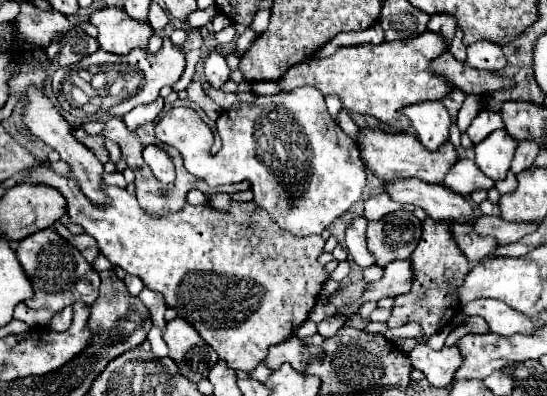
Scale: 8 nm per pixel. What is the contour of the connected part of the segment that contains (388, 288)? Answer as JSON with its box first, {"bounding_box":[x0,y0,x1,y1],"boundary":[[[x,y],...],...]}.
{"bounding_box":[336,260,412,318],"boundary":[[[410,260],[390,262],[384,268],[382,278],[376,280],[376,282],[370,282],[356,302],[352,302],[350,306],[338,308],[336,316],[352,318],[364,302],[378,302],[382,298],[396,298],[398,294],[408,292],[410,284],[412,284],[412,264],[410,264]]]}

